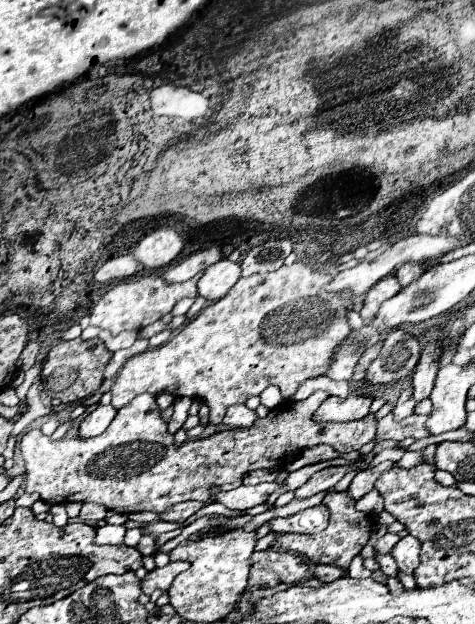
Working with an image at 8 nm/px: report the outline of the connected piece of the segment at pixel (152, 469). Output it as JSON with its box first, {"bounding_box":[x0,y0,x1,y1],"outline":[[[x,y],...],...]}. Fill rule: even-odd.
{"bounding_box":[20,392,376,514],"outline":[[[314,392],[304,402],[286,400],[280,406],[272,408],[266,418],[258,418],[254,426],[250,428],[234,428],[216,432],[202,440],[186,440],[184,444],[176,446],[174,436],[166,430],[166,422],[160,416],[160,408],[152,394],[138,394],[128,406],[122,406],[108,426],[108,430],[100,436],[92,438],[80,438],[78,434],[74,438],[60,438],[52,440],[50,436],[44,436],[38,428],[26,432],[20,440],[20,452],[26,466],[26,488],[28,492],[38,492],[40,498],[46,504],[66,504],[66,502],[96,502],[106,506],[108,510],[130,514],[130,512],[144,512],[144,508],[160,508],[160,512],[170,510],[178,502],[186,500],[206,500],[210,486],[220,486],[224,490],[238,488],[242,484],[244,474],[260,468],[282,468],[292,458],[296,458],[304,448],[316,446],[316,444],[330,444],[340,454],[360,450],[364,444],[368,444],[376,434],[376,420],[374,414],[368,414],[366,418],[358,422],[314,422],[312,414],[316,408],[326,400],[328,394]]]}

